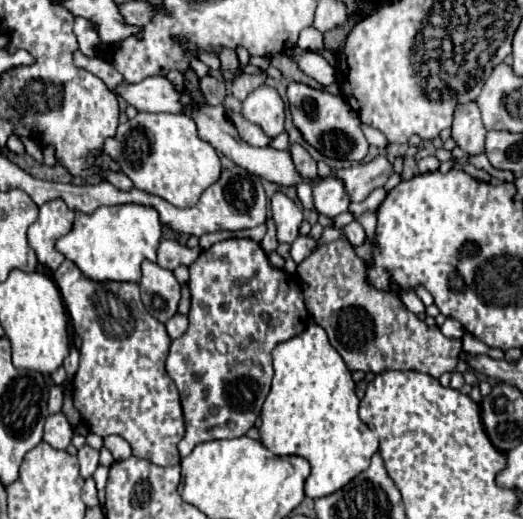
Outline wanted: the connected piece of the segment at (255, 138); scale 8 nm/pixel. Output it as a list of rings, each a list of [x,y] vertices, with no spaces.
[[[226,110],[226,116],[236,124],[236,128],[238,128],[238,132],[240,132],[240,136],[242,136],[244,142],[248,142],[248,144],[252,144],[252,146],[268,146],[268,144],[272,142],[272,138],[266,136],[260,126],[254,126],[254,124],[248,122],[244,116],[234,114],[234,112],[230,112],[230,110]]]

